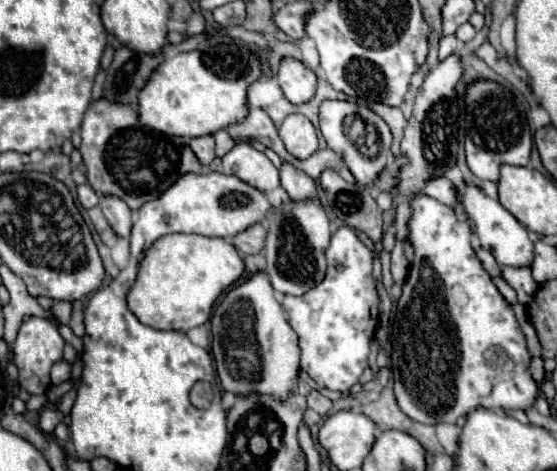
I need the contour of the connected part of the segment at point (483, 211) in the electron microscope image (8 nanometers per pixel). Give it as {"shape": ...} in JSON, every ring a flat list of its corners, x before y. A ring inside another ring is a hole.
{"shape":[[467,185,465,189,459,189,459,201,467,217,475,221,475,233,481,239,481,247,489,249,493,257,499,261,499,265,509,267,531,267,533,263,533,241,527,237,527,229,495,199,487,197,479,187]]}

